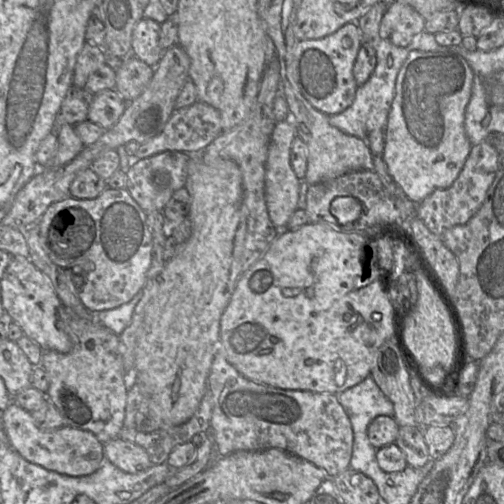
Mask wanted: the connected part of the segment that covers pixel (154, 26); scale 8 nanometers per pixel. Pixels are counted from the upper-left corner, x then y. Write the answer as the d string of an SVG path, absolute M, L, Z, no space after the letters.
M142 18L132 32L132 53L141 61L155 68L164 53L159 45L161 24L149 18Z

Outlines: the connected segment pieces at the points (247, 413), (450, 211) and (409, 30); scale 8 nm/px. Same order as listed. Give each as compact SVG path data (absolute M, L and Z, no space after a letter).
M220 344L211 366L208 387L212 392L212 436L221 456L236 451L278 448L310 461L323 469L327 477L335 477L349 468L352 456L353 430L349 417L336 394L285 390L253 382L241 375L227 361Z
M487 141L473 145L453 184L448 188L435 190L423 201L416 203L416 216L431 232L441 237L449 228L467 223L482 206L499 168L499 153L494 145Z
M394 1L388 5L380 22L379 38L406 47L422 31L425 31L425 19L410 5Z

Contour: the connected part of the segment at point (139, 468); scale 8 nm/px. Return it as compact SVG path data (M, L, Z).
M119 437L103 444L104 459L126 473L139 473L154 465L144 448Z

